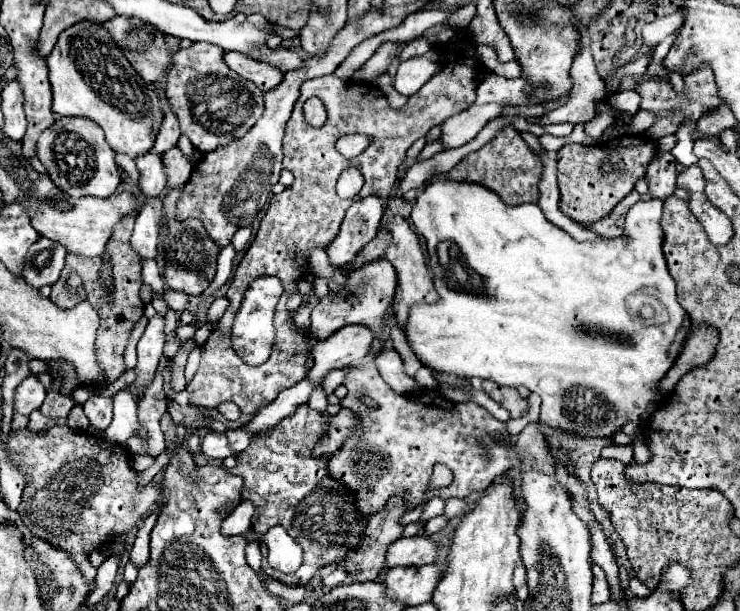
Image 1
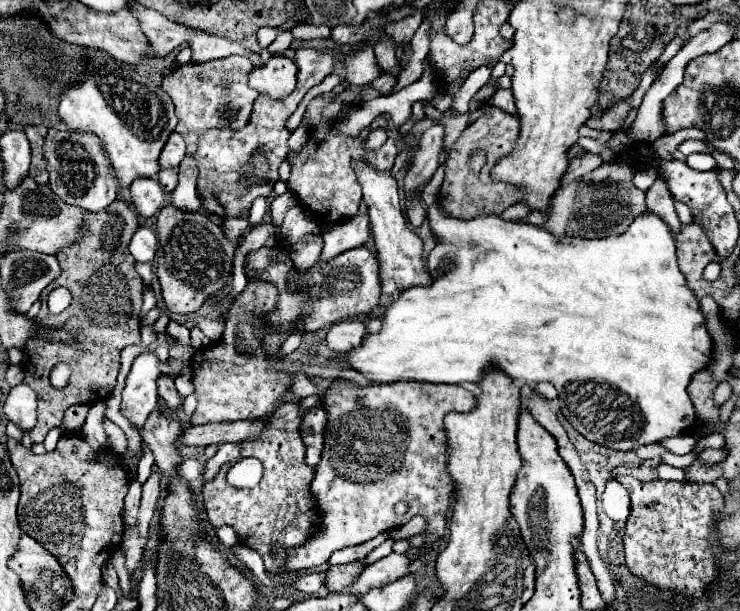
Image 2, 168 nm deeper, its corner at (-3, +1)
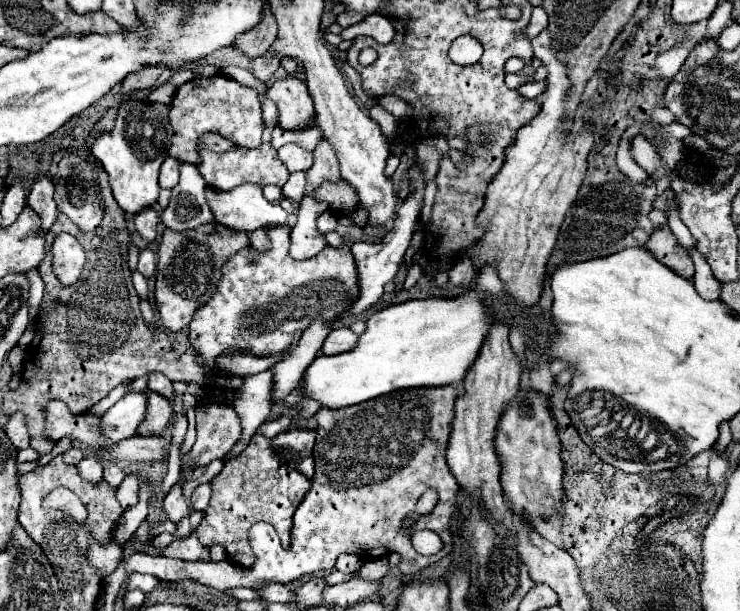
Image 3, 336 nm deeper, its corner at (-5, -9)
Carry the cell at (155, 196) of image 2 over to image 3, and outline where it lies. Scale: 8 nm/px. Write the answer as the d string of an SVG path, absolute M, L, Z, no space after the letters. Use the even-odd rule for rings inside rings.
M156 208L142 210L134 216L134 224L136 224L138 234L150 244L156 242L156 238L158 238L158 222L160 222L160 216L158 216Z

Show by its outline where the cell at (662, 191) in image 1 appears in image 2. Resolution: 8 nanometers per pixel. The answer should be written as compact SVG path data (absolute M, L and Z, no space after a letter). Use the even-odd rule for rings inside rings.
M658 176L656 182L652 184L652 188L646 192L646 204L648 204L650 212L662 216L666 220L666 224L670 224L672 232L678 232L680 220L678 220L676 210L674 210L674 198L672 198L668 184L662 176Z

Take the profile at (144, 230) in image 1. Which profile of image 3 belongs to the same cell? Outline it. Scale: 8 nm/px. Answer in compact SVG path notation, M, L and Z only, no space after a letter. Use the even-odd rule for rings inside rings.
M152 248L140 250L140 260L138 260L138 270L144 274L146 280L150 280L156 274L156 254Z

